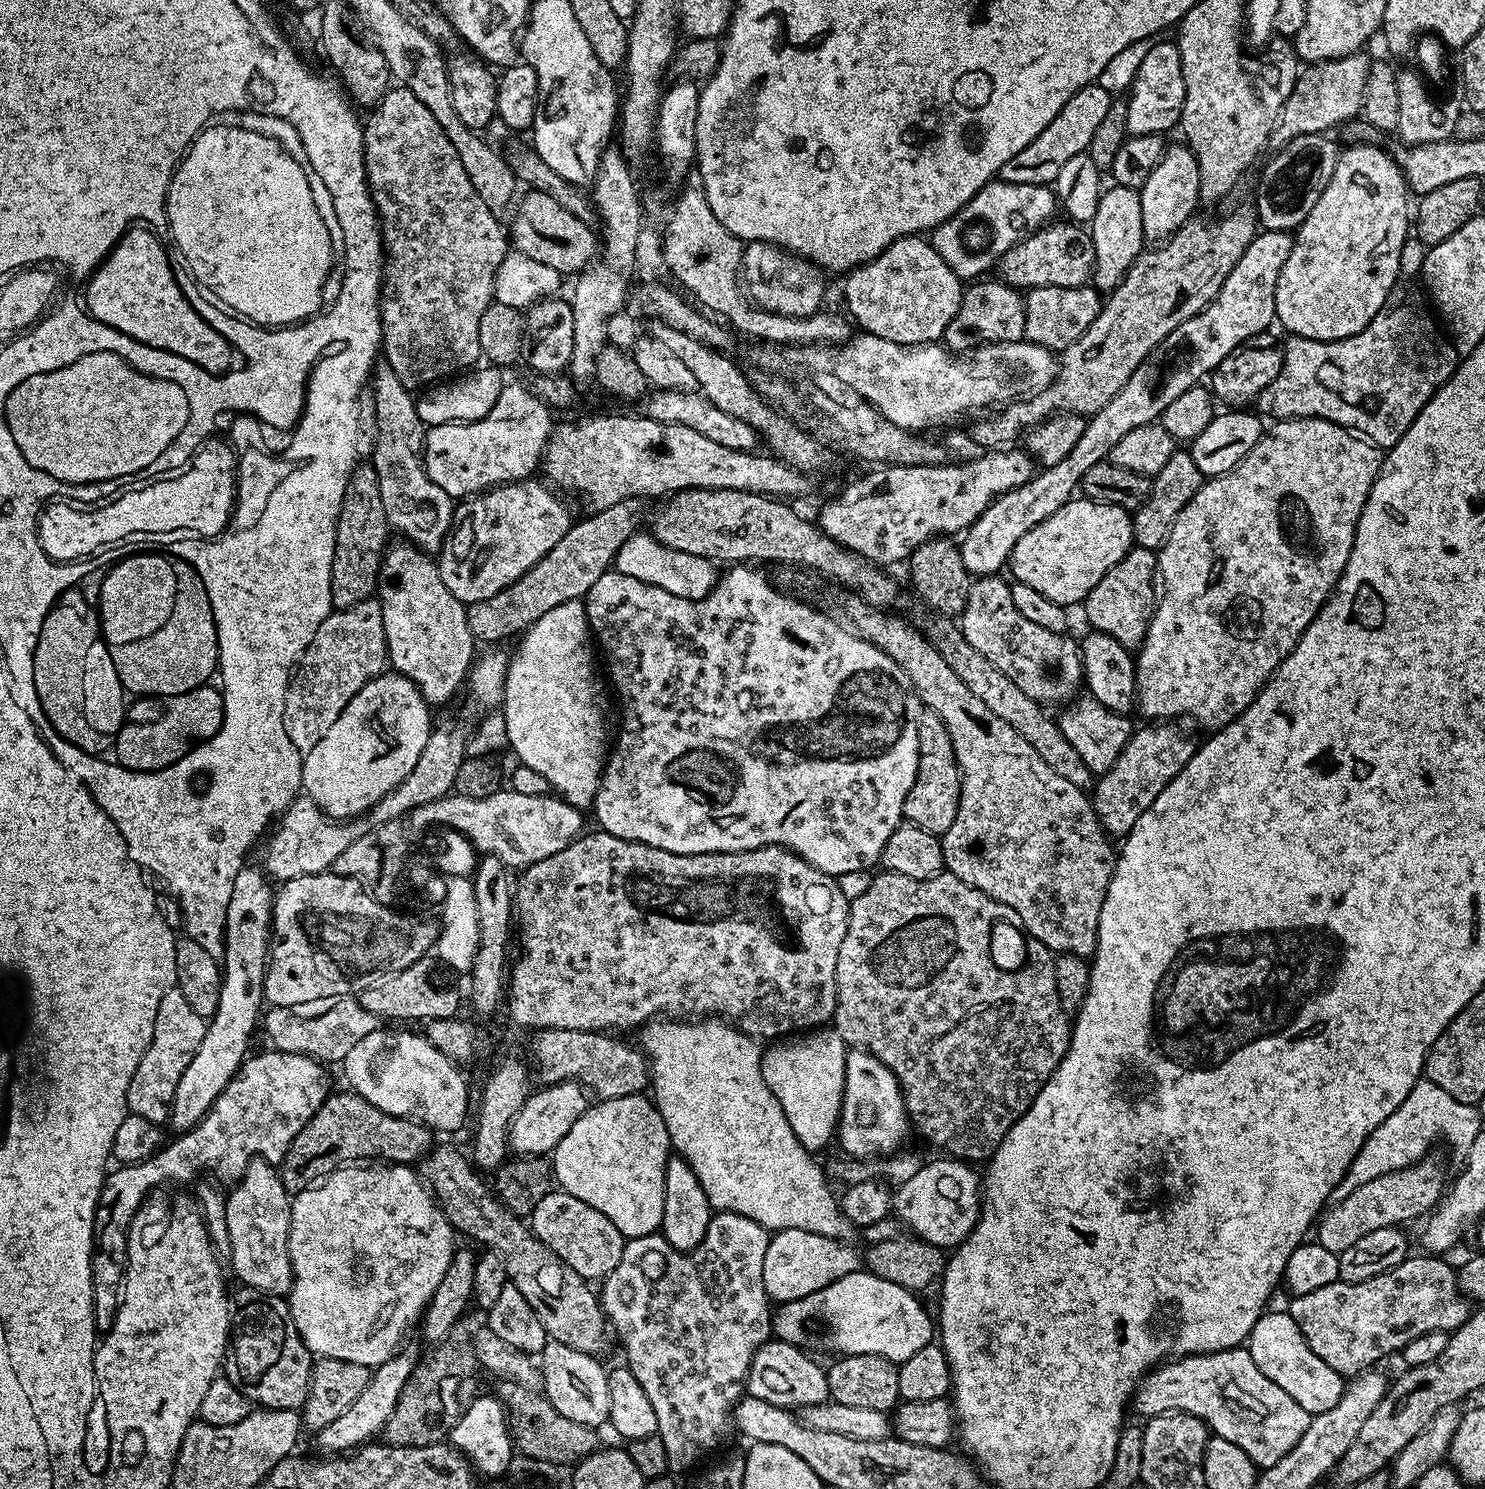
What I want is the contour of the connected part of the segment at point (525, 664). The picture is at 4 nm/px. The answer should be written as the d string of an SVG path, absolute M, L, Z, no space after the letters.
M571 600L570 602L562 602L562 606L554 606L554 610L542 614L542 618L538 618L538 622L529 626L527 632L519 637L518 643L520 643L520 649L517 650L516 656L514 652L508 662L502 701L502 715L508 735L507 747L516 751L517 757L515 759L519 763L530 766L530 770L538 770L538 774L542 774L542 778L546 778L549 789L556 796L569 803L570 806L581 810L591 809L596 802L596 791L600 785L600 775L604 772L604 761L607 760L610 751L610 732L608 736L608 696L604 693L605 681L602 679L601 669L600 672L596 669L598 656L594 651L594 637L591 628L588 627L588 615L584 610L583 600Z

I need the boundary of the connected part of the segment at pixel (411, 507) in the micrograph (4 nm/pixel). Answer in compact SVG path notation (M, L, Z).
M380 360L373 368L370 384L375 402L376 441L370 449L370 463L378 474L378 491L386 506L389 529L401 532L403 539L429 554L439 553L448 527L452 525L454 498L438 486L424 469L426 425L418 416L413 393L402 386L388 361Z

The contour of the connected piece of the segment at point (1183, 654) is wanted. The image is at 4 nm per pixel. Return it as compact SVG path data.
M1317 416L1277 420L1271 426L1273 428L1269 427L1265 431L1254 450L1250 450L1250 454L1246 454L1240 464L1223 472L1221 476L1205 479L1198 494L1194 494L1190 502L1186 502L1173 522L1168 540L1158 549L1158 580L1162 591L1158 596L1156 612L1152 615L1152 621L1148 623L1144 639L1134 656L1138 712L1149 716L1149 721L1168 722L1173 718L1180 718L1176 716L1189 716L1207 730L1215 730L1238 719L1287 658L1298 638L1302 638L1306 626L1310 626L1310 622L1320 612L1320 607L1328 601L1328 595L1336 589L1336 584L1342 578L1342 570L1346 570L1346 562L1354 546L1358 518L1380 473L1381 449L1357 433L1329 420L1319 420Z

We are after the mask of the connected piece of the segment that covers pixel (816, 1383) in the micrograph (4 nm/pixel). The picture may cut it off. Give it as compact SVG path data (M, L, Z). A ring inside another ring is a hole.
M779 1338L769 1339L767 1344L763 1344L750 1362L747 1395L789 1410L803 1410L825 1403L829 1399L828 1373L823 1367L819 1368L802 1349Z

